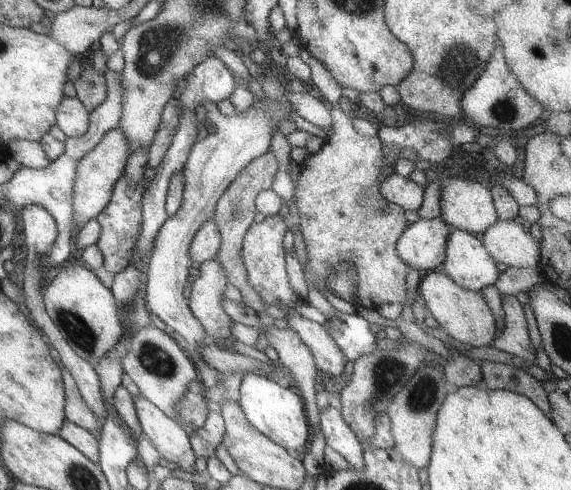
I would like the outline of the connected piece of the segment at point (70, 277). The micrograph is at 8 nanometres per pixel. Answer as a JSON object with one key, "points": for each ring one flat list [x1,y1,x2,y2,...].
{"points":[[66,263,64,268,45,289,44,306,63,339,71,344,71,349,81,359,95,366,123,335,123,321,120,313,117,313,119,307,116,297,95,273,91,273,83,265]]}

